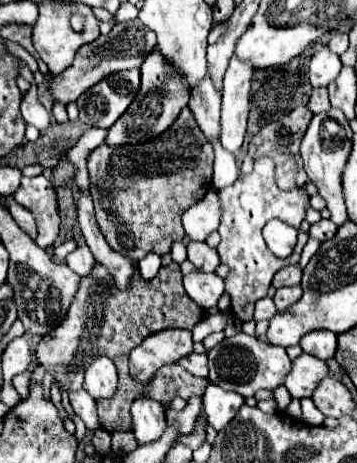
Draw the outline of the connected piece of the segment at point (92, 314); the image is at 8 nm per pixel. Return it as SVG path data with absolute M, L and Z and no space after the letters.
M172 262L170 266L160 268L158 276L152 280L142 280L140 276L136 276L128 290L118 290L112 282L112 276L108 276L106 268L96 264L94 270L86 278L82 278L66 320L56 330L40 338L36 346L36 362L38 366L52 372L52 378L60 386L60 390L74 392L82 388L86 366L102 354L108 356L118 368L120 382L118 382L118 392L114 398L100 400L98 416L100 416L102 428L108 432L130 430L128 428L132 422L130 406L140 394L148 398L156 398L164 408L168 408L168 404L176 396L182 396L184 400L192 396L200 396L200 398L204 396L204 390L210 384L208 378L196 378L178 364L167 365L157 370L150 386L142 386L134 382L128 374L128 354L144 338L164 328L192 330L200 318L202 318L202 308L186 294L178 264Z

